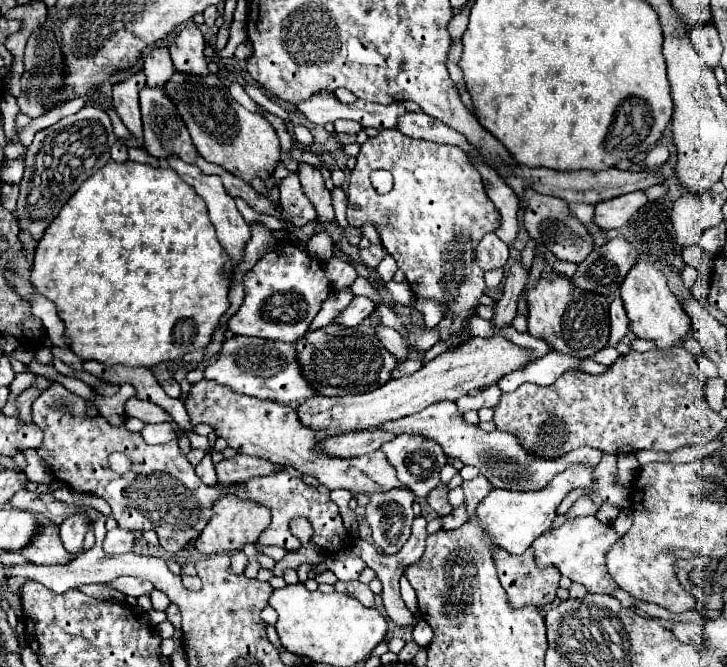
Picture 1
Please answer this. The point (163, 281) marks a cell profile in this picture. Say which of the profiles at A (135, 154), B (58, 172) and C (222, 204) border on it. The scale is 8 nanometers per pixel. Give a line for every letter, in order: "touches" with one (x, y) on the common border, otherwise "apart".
A: touches (144, 163)
B: touches (69, 198)
C: touches (209, 219)

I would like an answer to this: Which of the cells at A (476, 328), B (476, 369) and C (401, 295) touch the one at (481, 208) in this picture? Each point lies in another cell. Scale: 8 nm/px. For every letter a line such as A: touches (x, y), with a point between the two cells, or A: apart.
A: touches (466, 325)
B: touches (461, 342)
C: touches (409, 287)

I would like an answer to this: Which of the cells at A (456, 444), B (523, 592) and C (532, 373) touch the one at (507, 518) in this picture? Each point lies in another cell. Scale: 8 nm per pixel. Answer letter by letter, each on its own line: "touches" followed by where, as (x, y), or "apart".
A: touches (548, 483)
B: touches (511, 552)
C: apart

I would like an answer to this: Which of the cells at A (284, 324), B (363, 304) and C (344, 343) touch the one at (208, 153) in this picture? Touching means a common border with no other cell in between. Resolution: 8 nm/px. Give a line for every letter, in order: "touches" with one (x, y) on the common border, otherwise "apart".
A: apart
B: apart
C: apart

